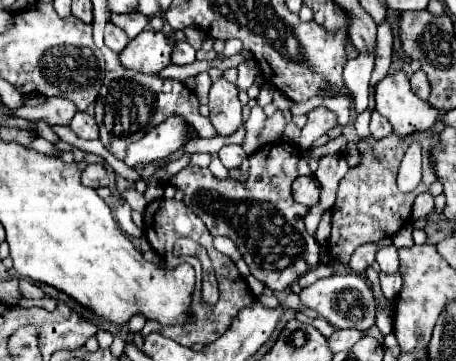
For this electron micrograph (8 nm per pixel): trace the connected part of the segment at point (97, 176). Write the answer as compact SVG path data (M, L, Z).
M93 162L87 164L81 172L81 182L85 182L89 188L97 188L97 186L109 186L109 172L103 164Z

